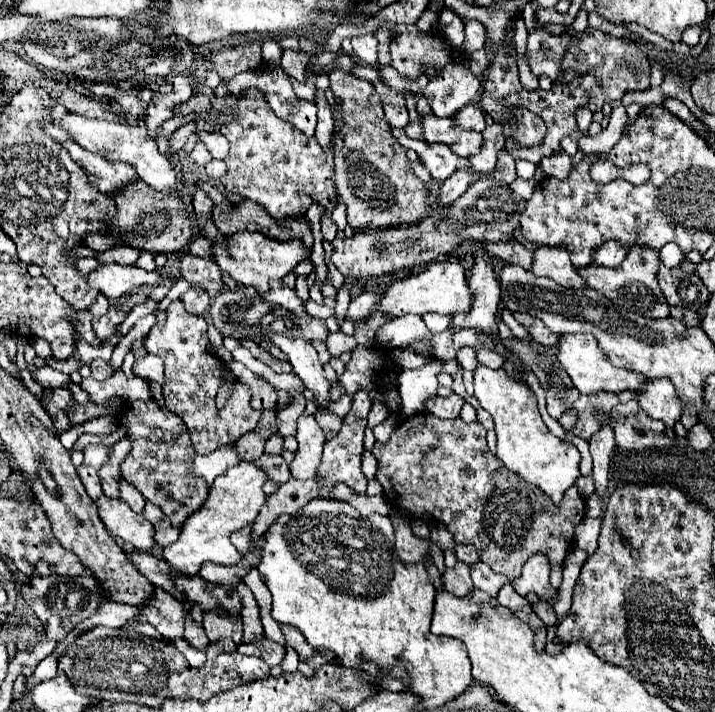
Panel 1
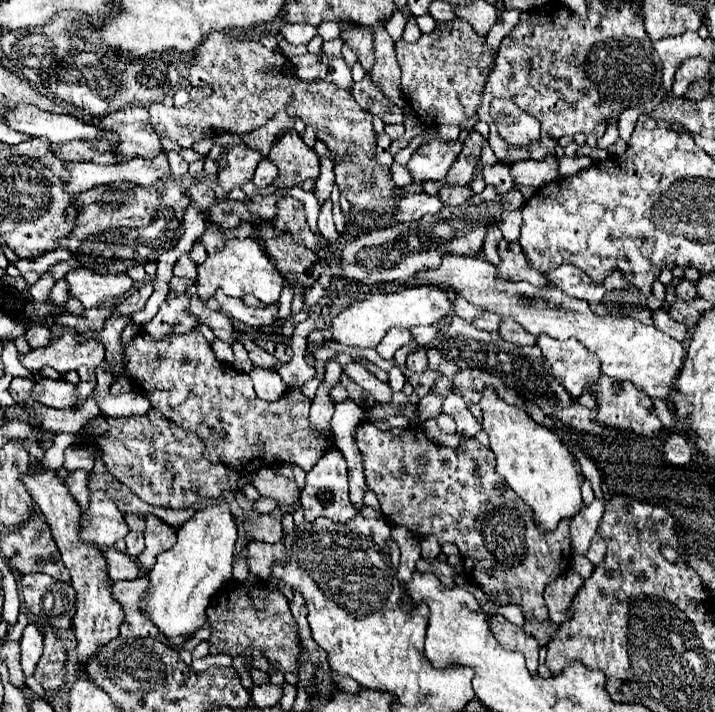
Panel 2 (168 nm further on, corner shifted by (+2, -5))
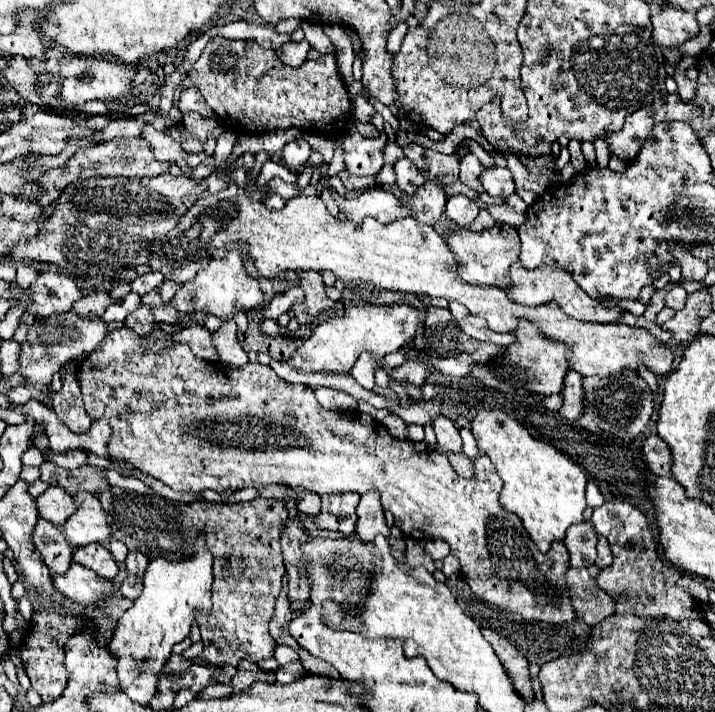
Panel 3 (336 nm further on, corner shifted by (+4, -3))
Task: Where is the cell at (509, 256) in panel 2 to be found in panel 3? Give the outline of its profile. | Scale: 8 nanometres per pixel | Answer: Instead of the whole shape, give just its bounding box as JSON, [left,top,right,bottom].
[445,224,519,286]

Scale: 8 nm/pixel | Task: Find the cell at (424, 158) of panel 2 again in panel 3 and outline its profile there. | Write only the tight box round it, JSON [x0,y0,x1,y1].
[393,158,425,196]

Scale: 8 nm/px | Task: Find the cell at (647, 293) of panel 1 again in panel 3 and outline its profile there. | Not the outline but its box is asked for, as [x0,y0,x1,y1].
[505,262,623,322]

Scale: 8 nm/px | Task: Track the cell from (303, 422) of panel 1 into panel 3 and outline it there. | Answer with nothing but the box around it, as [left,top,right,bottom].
[315,388,357,412]

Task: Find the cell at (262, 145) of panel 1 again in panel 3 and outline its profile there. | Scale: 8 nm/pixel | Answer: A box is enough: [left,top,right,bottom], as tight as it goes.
[283,138,309,170]

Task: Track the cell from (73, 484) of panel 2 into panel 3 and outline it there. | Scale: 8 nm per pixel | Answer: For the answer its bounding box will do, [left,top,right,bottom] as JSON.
[37,486,75,524]

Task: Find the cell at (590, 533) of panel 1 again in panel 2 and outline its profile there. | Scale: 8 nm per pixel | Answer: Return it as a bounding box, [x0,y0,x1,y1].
[585,534,605,566]

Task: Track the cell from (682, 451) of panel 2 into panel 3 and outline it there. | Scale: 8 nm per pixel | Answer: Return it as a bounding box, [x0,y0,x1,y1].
[641,434,671,476]

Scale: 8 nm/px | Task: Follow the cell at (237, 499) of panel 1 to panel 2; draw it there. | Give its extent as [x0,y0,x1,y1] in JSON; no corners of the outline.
[143,500,237,646]

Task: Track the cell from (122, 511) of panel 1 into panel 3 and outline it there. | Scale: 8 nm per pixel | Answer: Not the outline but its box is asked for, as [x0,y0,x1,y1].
[63,492,111,548]

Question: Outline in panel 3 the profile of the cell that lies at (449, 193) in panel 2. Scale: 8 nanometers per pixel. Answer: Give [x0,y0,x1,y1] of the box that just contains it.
[445,196,479,228]

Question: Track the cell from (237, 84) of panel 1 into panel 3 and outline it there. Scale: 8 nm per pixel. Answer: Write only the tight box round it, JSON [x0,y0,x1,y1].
[343,124,387,176]

